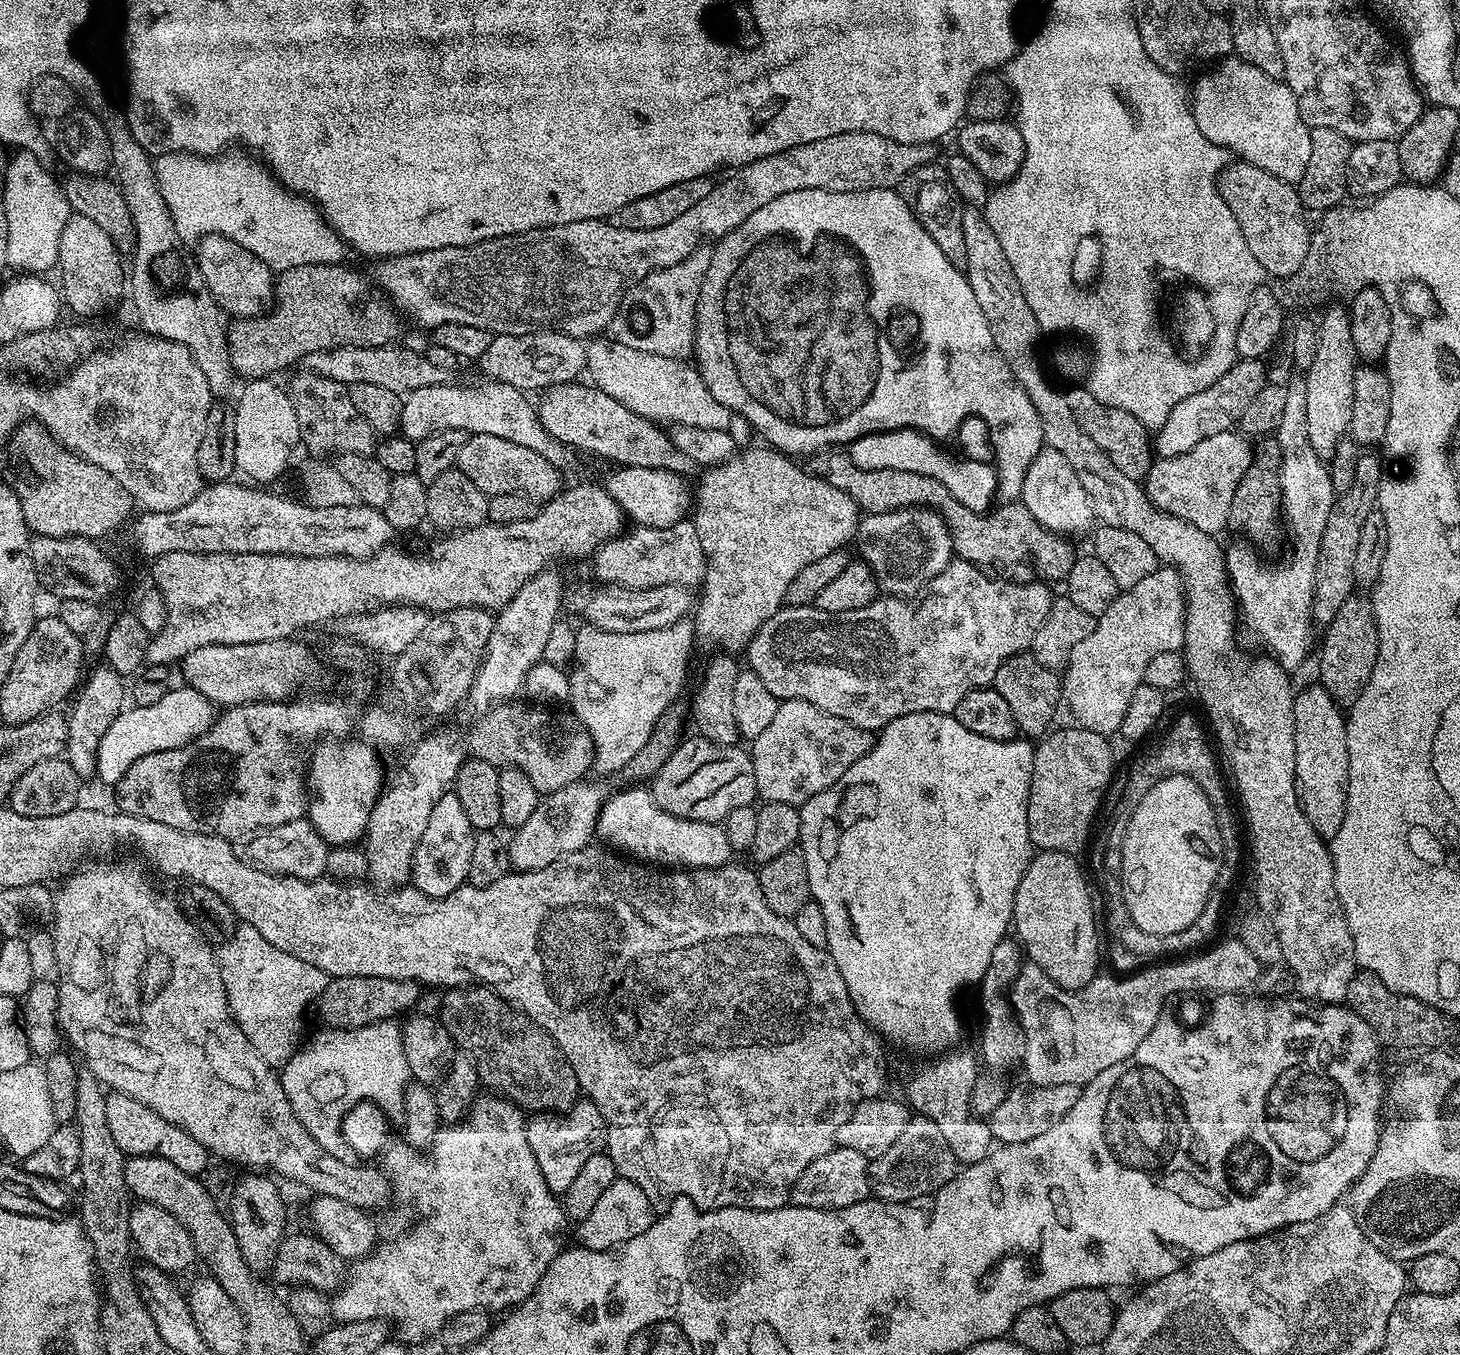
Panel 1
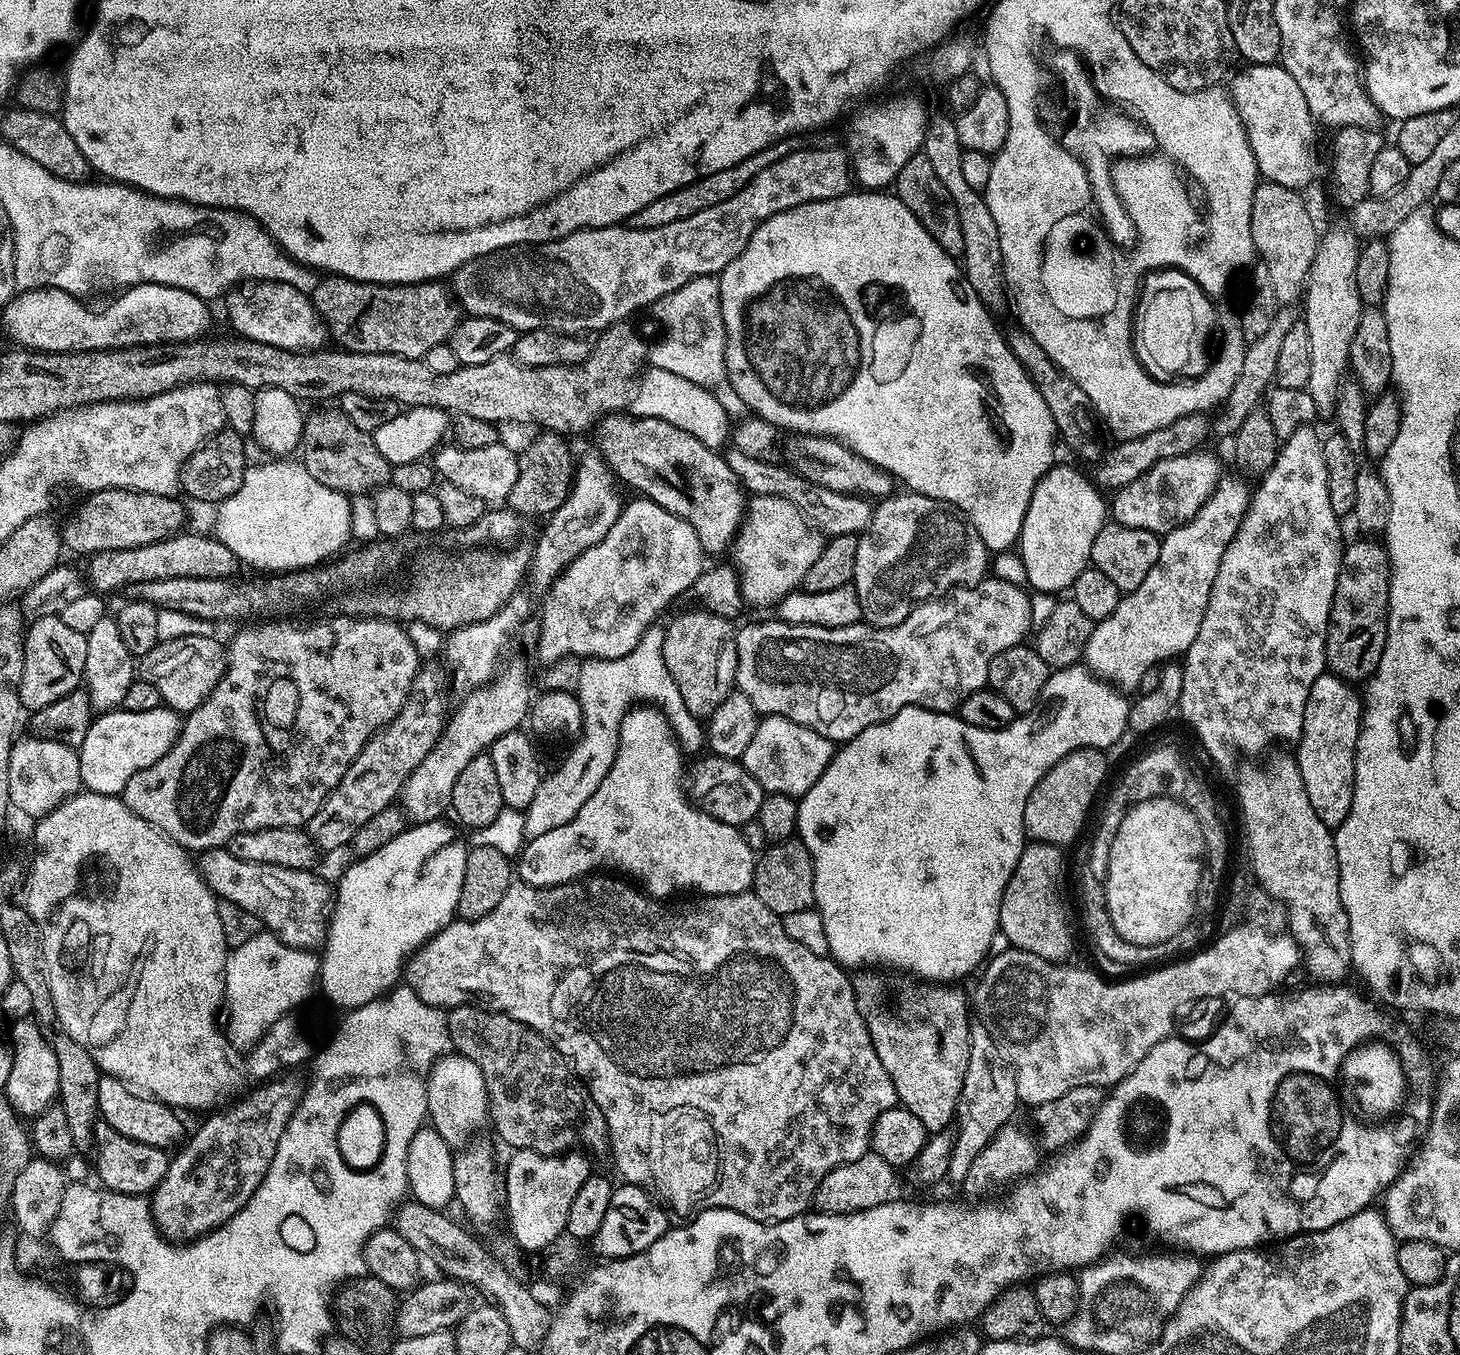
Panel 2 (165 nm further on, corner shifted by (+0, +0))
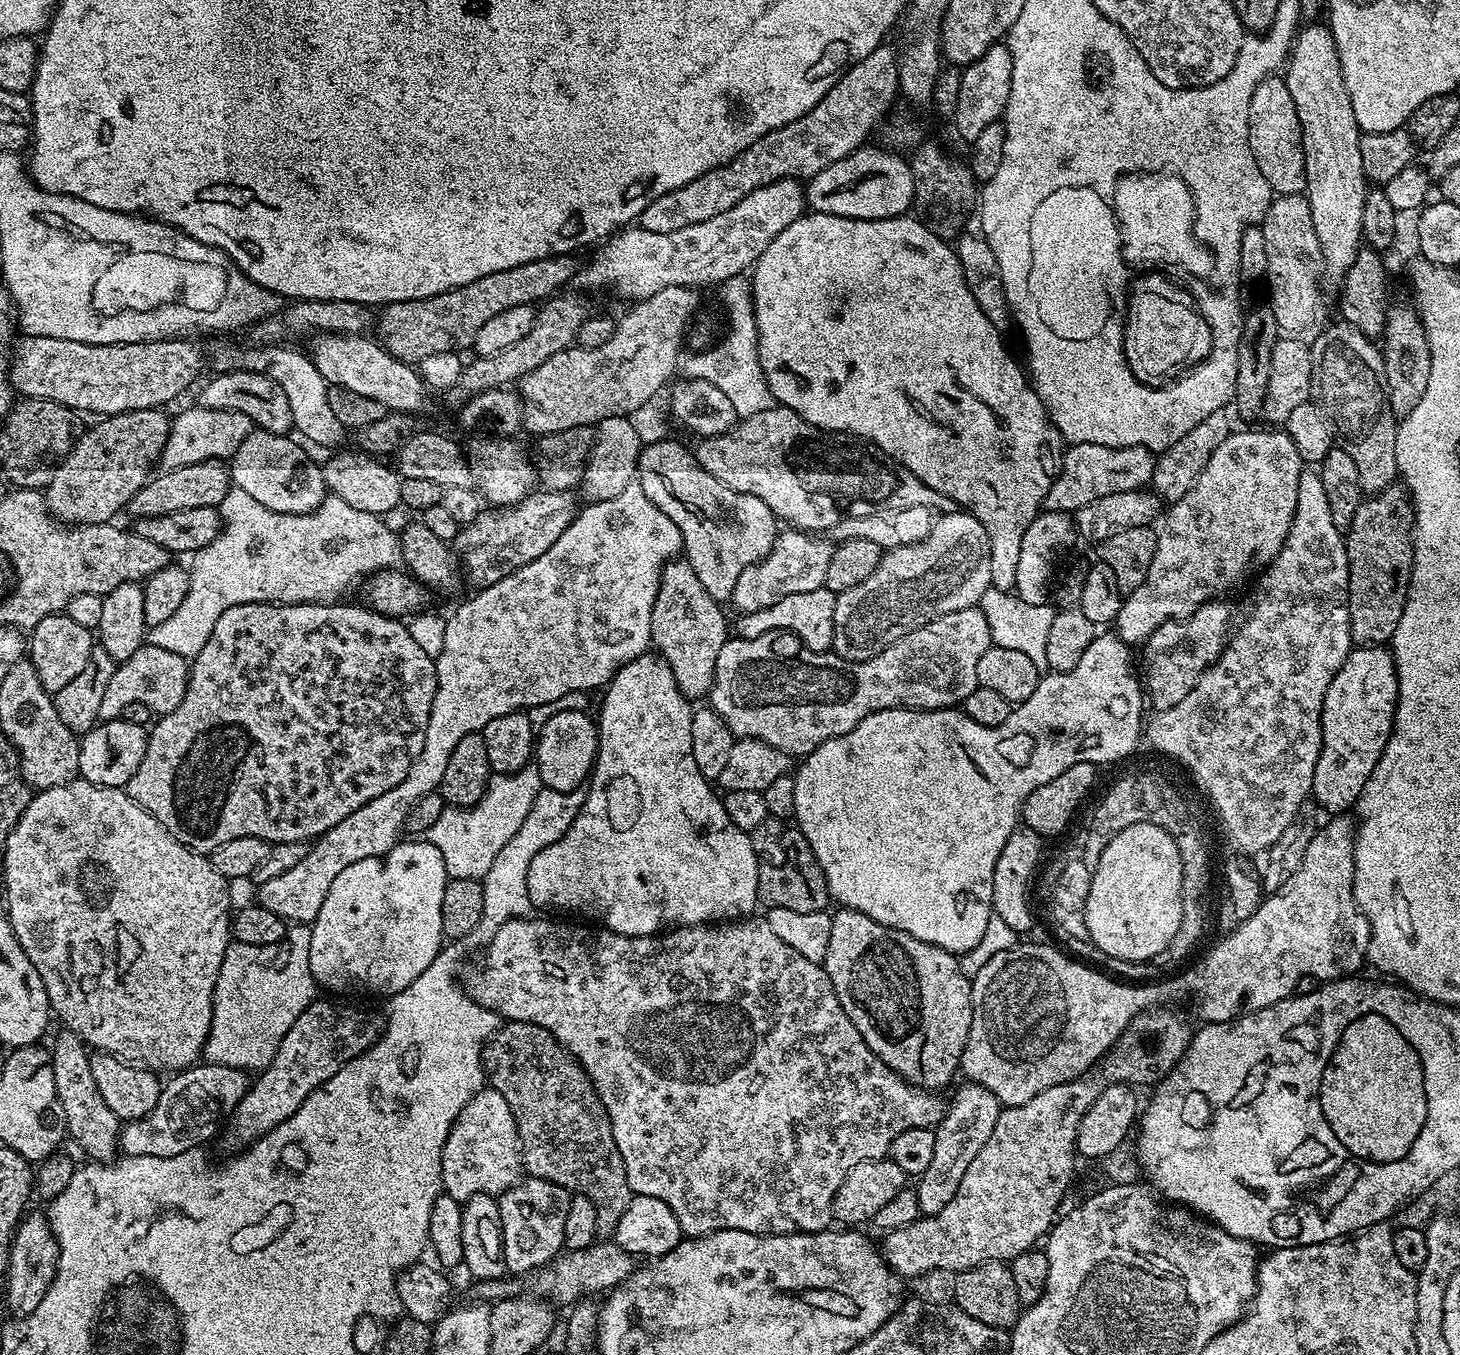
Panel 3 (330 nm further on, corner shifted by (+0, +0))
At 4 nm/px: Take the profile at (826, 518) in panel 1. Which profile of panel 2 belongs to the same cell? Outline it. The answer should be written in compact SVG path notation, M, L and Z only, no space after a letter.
M752 496L747 501L744 521L734 541L734 564L739 570L740 592L745 601L756 608L779 605L786 594L803 585L806 570L814 566L824 546L821 535L810 527L794 505L773 496Z

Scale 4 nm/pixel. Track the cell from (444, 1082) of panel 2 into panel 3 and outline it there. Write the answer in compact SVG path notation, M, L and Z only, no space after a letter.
M485 1086L458 1114L442 1150L440 1182L450 1198L465 1202L472 1196L495 1196L516 1187L522 1179L520 1139L506 1098Z

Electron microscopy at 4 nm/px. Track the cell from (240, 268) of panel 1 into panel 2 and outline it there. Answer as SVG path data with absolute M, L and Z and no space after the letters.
M252 282L233 291L227 300L228 320L243 339L291 352L318 352L330 340L328 325L313 304L311 295L289 284Z

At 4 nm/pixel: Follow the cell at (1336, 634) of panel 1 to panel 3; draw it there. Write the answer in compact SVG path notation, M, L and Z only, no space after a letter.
M1393 486L1379 494L1372 494L1358 506L1352 527L1347 529L1348 546L1348 602L1346 615L1350 622L1353 645L1384 646L1398 630L1402 610L1406 606L1408 587L1412 581L1412 529L1416 526L1416 509L1407 488Z

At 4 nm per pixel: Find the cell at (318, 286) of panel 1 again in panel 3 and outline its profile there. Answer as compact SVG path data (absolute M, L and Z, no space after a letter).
M571 255L551 256L545 260L526 262L522 266L514 266L510 270L498 270L498 274L486 274L486 278L478 278L466 286L443 292L437 296L389 304L381 311L384 313L380 316L379 343L383 344L385 350L394 358L413 366L419 365L420 360L429 354L467 353L472 348L478 330L482 330L482 326L486 322L490 322L490 318L494 318L494 314L502 314L502 310L510 310L510 306L526 306L527 304L536 306L557 295L563 289L560 287L571 276L573 279L577 275L578 264L575 264L572 259Z

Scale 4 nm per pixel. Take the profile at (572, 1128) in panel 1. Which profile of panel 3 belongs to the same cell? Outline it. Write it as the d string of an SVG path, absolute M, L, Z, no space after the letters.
M521 1179L514 1188L499 1197L502 1218L502 1238L504 1239L504 1267L509 1273L535 1273L551 1260L561 1255L564 1248L566 1230L566 1210L570 1193L545 1180Z

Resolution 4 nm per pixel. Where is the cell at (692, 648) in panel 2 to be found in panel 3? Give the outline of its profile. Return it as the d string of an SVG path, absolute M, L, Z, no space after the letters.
M677 558L664 568L652 615L652 644L670 666L678 690L689 702L700 702L696 700L711 693L718 650L730 638L730 620L728 624L720 608L721 601L706 594L706 586L698 582L698 574L694 574L687 559Z

